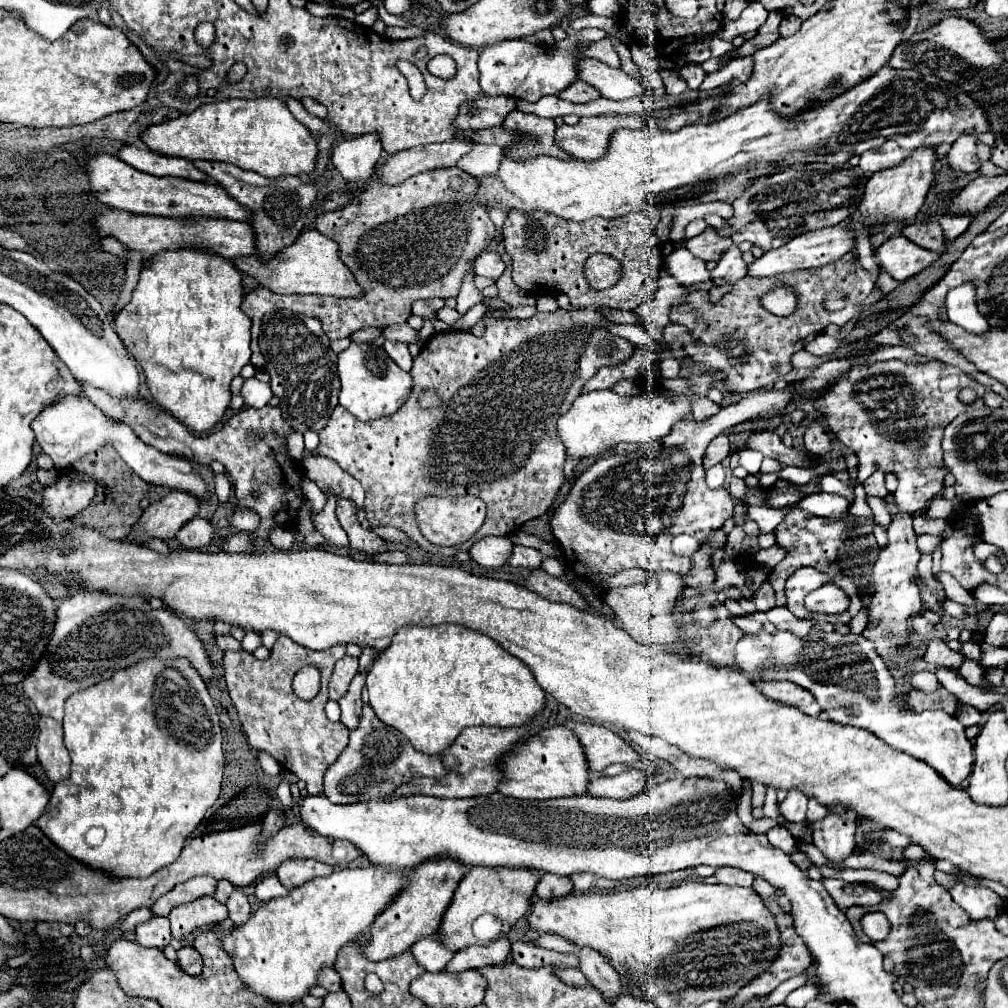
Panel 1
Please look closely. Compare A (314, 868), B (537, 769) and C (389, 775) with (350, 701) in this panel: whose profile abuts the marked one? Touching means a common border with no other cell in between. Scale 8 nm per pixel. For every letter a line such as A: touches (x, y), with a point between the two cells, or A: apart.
A: apart
B: apart
C: touches (359, 719)

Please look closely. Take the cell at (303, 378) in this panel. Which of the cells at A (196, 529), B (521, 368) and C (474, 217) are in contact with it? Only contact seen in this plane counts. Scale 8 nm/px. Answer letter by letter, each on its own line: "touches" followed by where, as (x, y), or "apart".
A: apart
B: touches (328, 419)
C: touches (258, 336)

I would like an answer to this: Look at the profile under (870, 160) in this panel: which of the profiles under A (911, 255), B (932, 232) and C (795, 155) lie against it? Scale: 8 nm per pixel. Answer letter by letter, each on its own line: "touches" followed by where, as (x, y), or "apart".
A: apart
B: apart
C: touches (899, 145)

